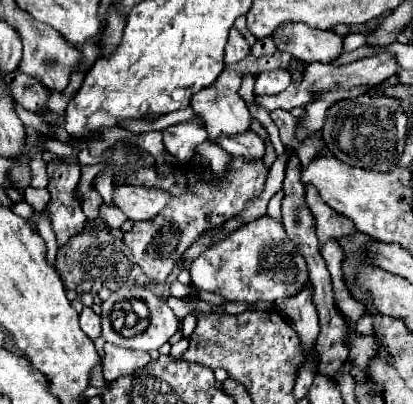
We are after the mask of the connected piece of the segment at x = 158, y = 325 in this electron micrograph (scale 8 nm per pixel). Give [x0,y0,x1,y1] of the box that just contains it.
[102,291,178,351]

